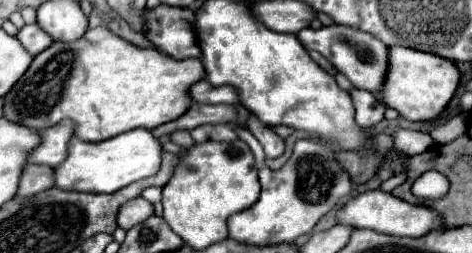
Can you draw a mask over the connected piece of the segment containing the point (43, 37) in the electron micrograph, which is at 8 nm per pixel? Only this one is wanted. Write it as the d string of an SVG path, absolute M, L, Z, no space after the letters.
M35 23L33 25L25 25L19 33L17 33L17 39L21 41L21 45L35 57L39 55L41 51L45 51L53 41L51 37L47 37L47 33L43 33Z

